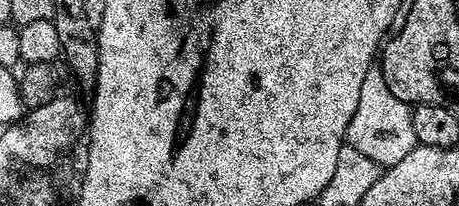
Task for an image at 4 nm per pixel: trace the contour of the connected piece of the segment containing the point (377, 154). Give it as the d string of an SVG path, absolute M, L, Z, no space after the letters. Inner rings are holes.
M374 67L367 71L363 88L359 90L359 107L355 107L355 115L351 115L351 123L345 135L349 147L380 167L399 163L399 159L403 159L403 155L410 153L417 144L412 108L406 101L395 99L395 95L387 91L387 83L383 83L380 68Z

